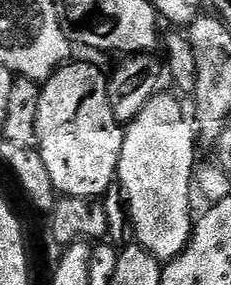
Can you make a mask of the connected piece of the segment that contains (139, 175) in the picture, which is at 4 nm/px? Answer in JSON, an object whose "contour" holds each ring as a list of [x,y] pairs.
{"contour":[[[155,93],[144,111],[125,126],[116,178],[126,198],[137,244],[162,263],[181,255],[190,241],[190,189],[192,193],[192,182],[196,177],[196,133],[188,121],[186,126],[182,105],[173,97],[175,94],[170,93]]]}

